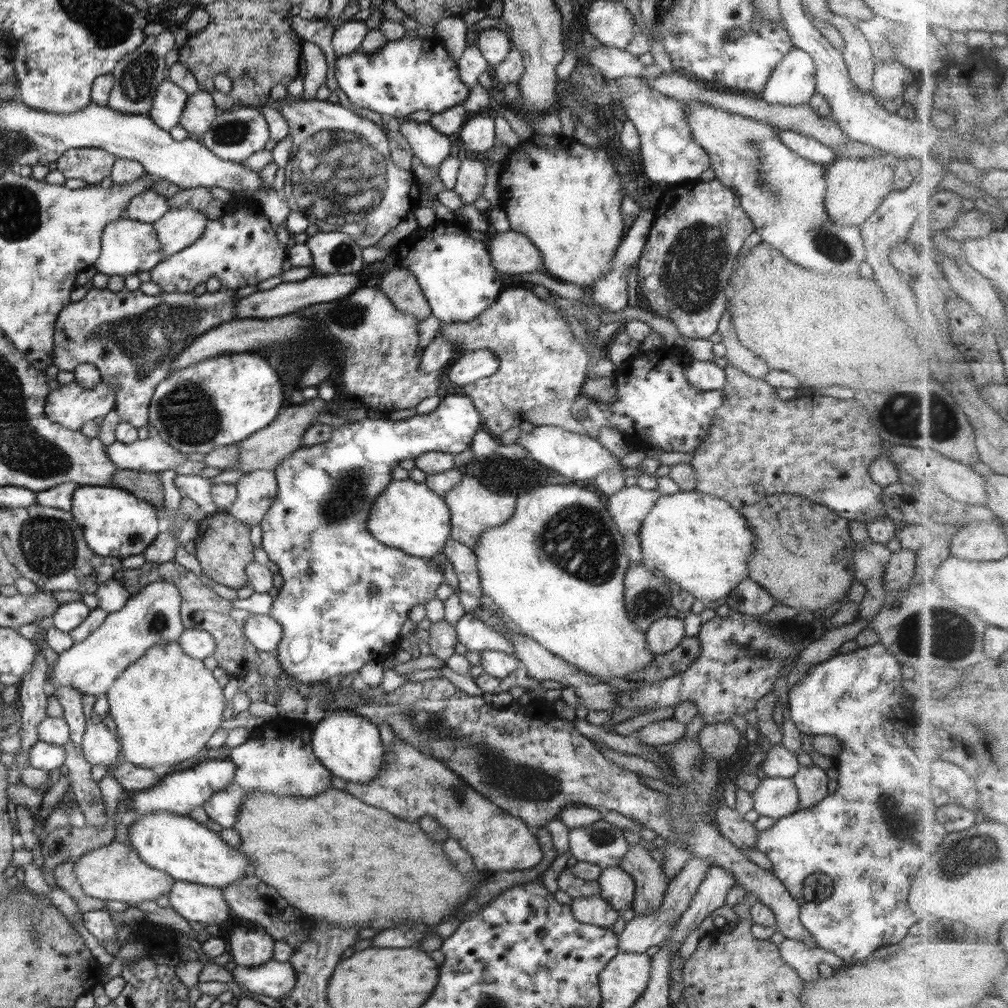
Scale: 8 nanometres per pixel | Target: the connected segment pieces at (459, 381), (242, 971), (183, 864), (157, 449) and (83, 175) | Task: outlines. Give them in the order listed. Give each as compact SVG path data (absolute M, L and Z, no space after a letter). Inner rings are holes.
M473 350L456 359L451 366L447 366L448 380L453 385L463 387L478 379L496 374L500 368L498 357L489 350Z
M274 959L260 966L237 966L231 973L236 985L240 983L254 993L270 996L270 998L277 1001L285 996L287 992L293 990L296 984L295 968L290 963L278 962Z
M153 812L129 825L130 846L142 862L170 874L176 881L193 882L218 889L226 888L248 875L250 860L228 845L220 834L188 816Z
M159 437L139 438L132 444L116 441L106 446L106 450L118 469L142 472L159 473L164 470L175 470L178 464L189 460L186 454L172 448Z
M98 148L66 150L56 164L66 179L80 179L88 184L100 184L111 176L116 157Z

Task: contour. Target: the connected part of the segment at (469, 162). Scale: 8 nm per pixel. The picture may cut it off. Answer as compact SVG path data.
M472 155L460 161L457 175L457 191L463 204L474 204L480 196L483 196L487 176L485 166L485 162L480 162Z

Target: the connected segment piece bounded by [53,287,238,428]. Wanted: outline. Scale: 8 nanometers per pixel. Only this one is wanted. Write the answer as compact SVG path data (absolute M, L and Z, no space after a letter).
M221 287L215 292L195 293L160 293L144 294L140 289L124 289L112 292L109 289L92 288L80 301L70 303L60 312L53 334L56 348L54 360L60 371L73 372L79 365L93 364L102 381L115 390L115 409L122 421L133 424L136 428L149 424L151 398L160 382L164 381L173 369L175 358L208 330L230 322L235 318L235 289Z

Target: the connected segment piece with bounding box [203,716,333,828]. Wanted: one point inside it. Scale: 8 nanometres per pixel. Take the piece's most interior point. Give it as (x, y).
(279, 758)

